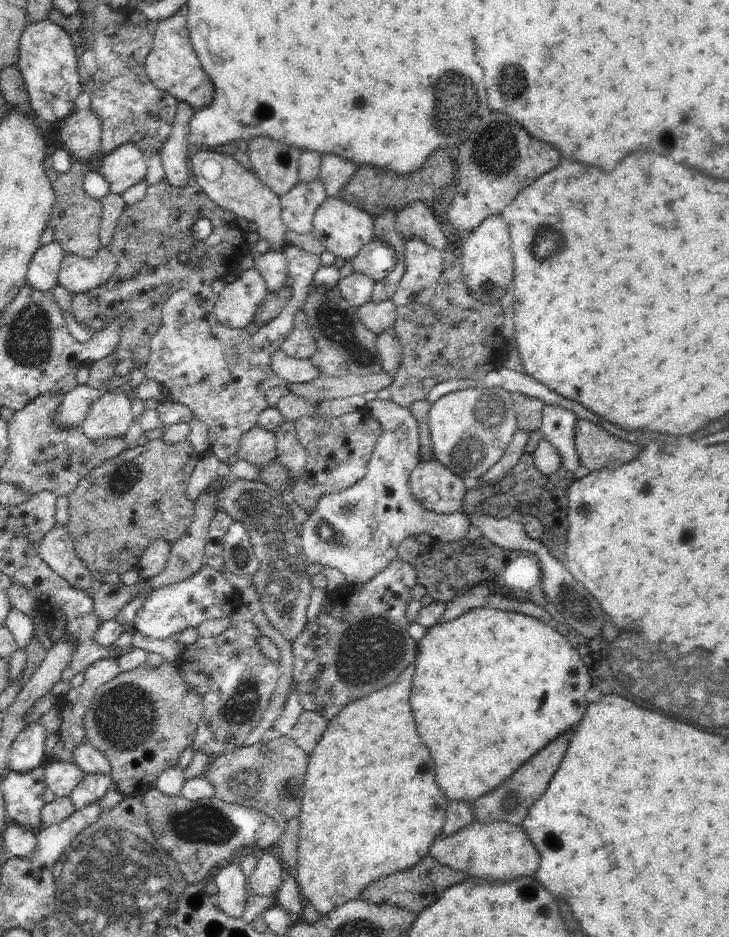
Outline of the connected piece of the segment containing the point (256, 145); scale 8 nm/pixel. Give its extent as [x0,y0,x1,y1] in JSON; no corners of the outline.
[248,137,303,196]

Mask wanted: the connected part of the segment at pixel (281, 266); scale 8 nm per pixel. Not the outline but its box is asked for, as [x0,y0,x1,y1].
[254,246,289,292]

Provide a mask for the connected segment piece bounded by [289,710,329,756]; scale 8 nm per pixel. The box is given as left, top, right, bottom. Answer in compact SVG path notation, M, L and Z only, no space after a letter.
M303 710L289 736L309 756L328 728L328 722L319 713Z

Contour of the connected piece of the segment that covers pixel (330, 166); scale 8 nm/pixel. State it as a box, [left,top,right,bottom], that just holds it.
[319,154,358,198]

